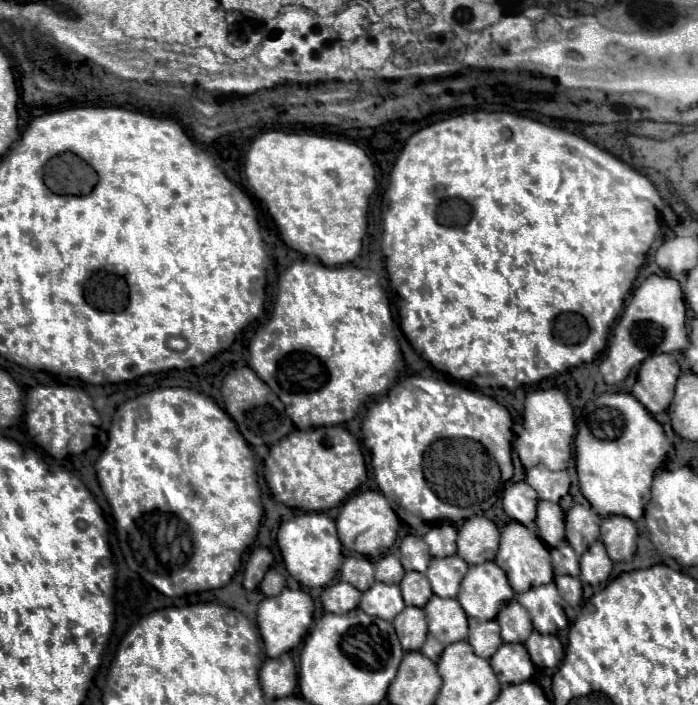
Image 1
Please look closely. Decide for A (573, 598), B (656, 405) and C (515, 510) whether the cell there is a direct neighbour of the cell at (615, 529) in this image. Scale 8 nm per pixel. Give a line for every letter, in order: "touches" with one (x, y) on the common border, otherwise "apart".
A: apart
B: apart
C: apart

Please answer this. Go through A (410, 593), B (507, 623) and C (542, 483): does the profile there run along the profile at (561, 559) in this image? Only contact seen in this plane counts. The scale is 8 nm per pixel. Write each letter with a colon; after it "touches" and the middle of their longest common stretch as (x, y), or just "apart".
A: apart
B: apart
C: apart

